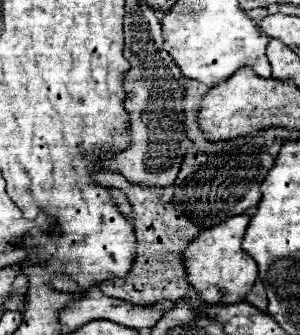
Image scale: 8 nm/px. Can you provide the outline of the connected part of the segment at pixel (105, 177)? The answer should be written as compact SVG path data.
M100 170L94 174L94 178L98 180L98 184L120 188L128 196L128 200L136 212L136 218L132 220L132 224L136 228L136 238L138 238L138 256L136 256L134 268L130 270L130 276L126 276L122 280L116 280L116 278L106 280L106 282L102 282L100 290L106 296L128 300L132 304L158 304L158 302L176 304L176 302L184 300L188 296L190 286L186 280L186 270L182 266L180 252L198 234L196 224L192 224L186 216L182 216L182 212L178 208L174 208L172 202L164 202L158 192L148 194L144 186L132 184L122 174Z

